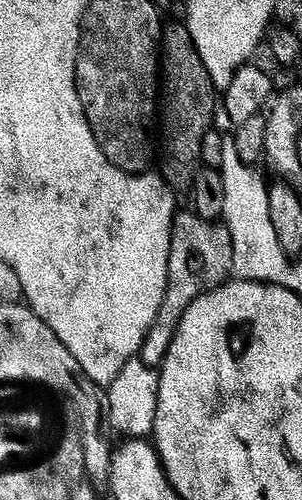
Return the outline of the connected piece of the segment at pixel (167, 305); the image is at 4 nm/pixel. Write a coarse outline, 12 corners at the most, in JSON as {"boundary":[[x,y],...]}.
{"boundary":[[181,212],[154,326],[171,335],[233,276],[227,225]]}

